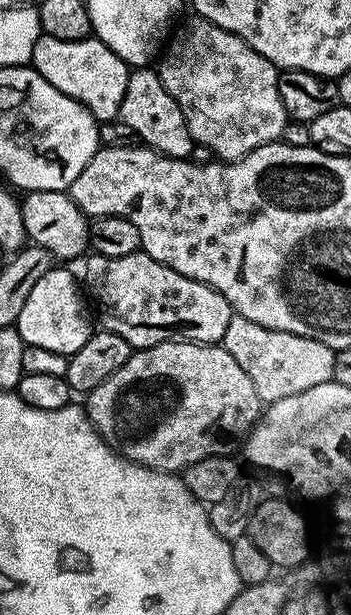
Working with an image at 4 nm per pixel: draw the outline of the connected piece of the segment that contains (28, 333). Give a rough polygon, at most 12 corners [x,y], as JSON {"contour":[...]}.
{"contour":[[52,268],[33,284],[17,329],[69,356],[93,332],[80,279]]}

